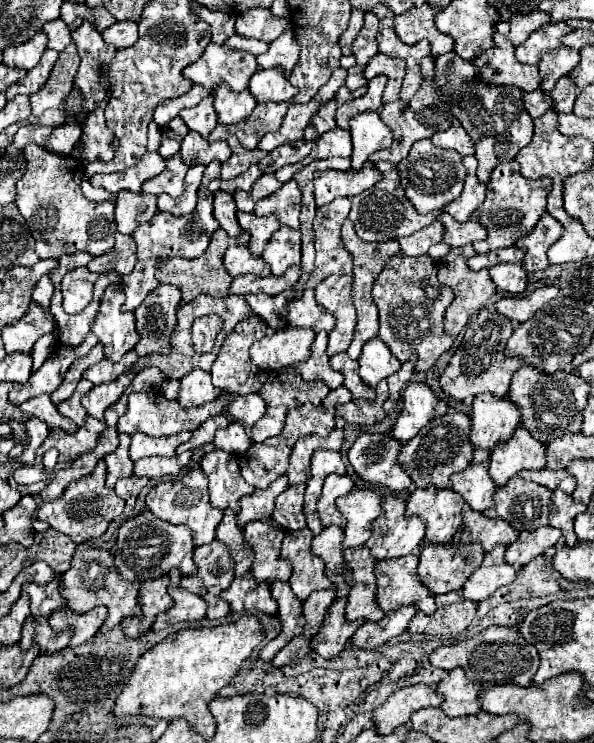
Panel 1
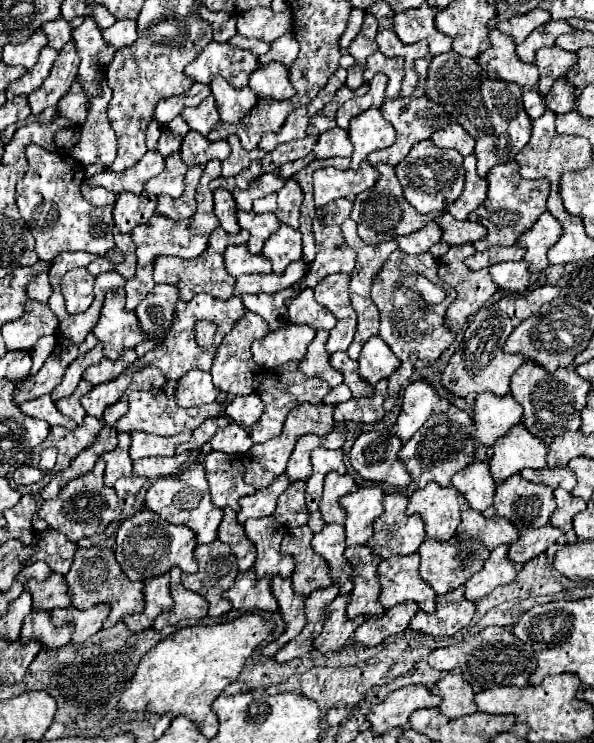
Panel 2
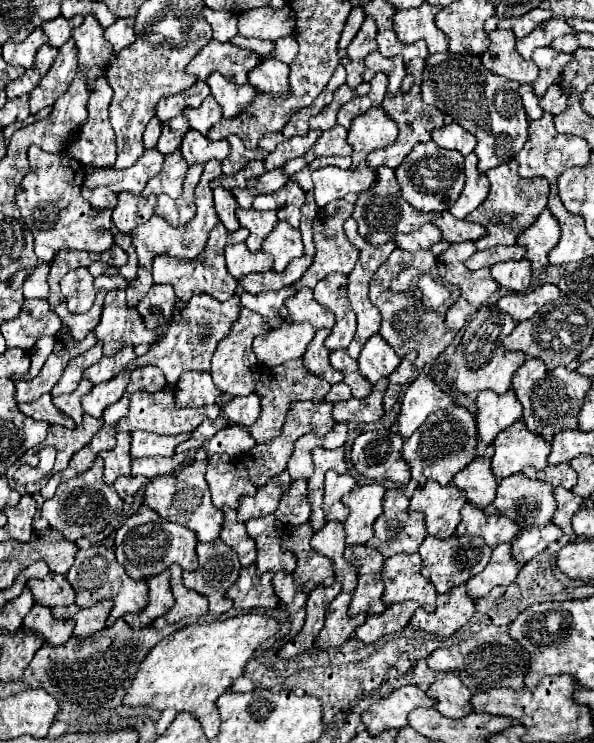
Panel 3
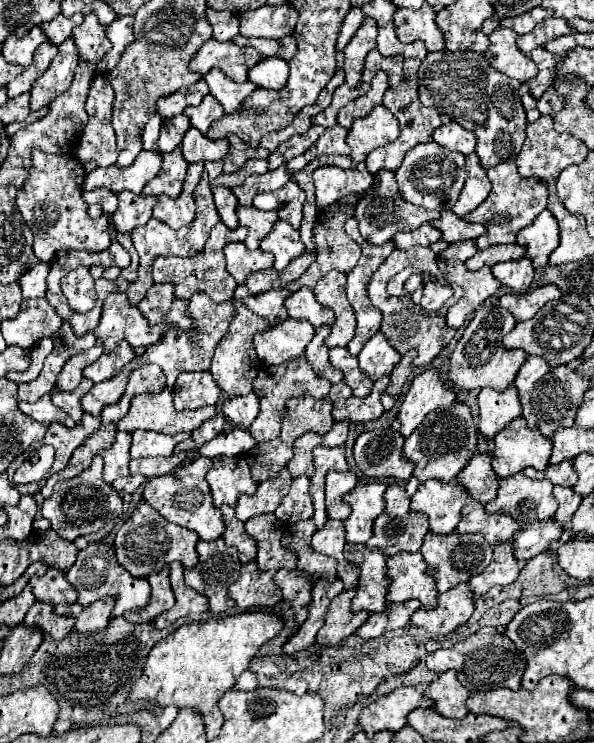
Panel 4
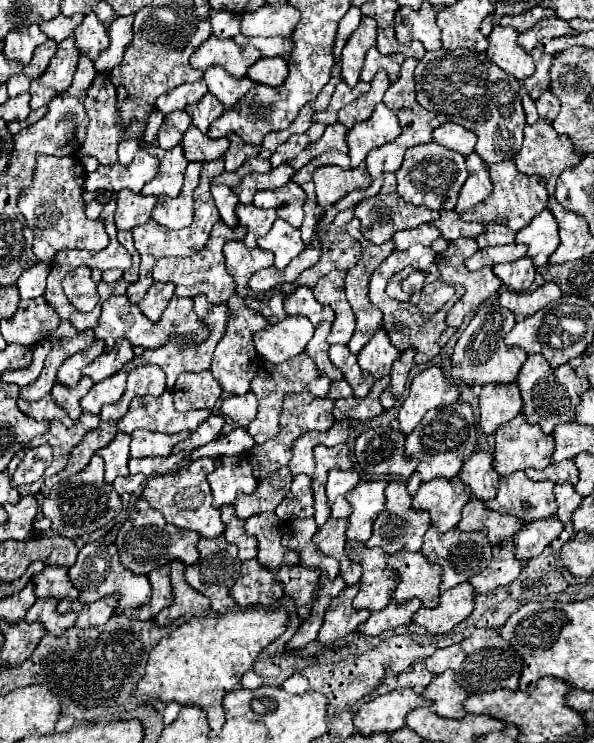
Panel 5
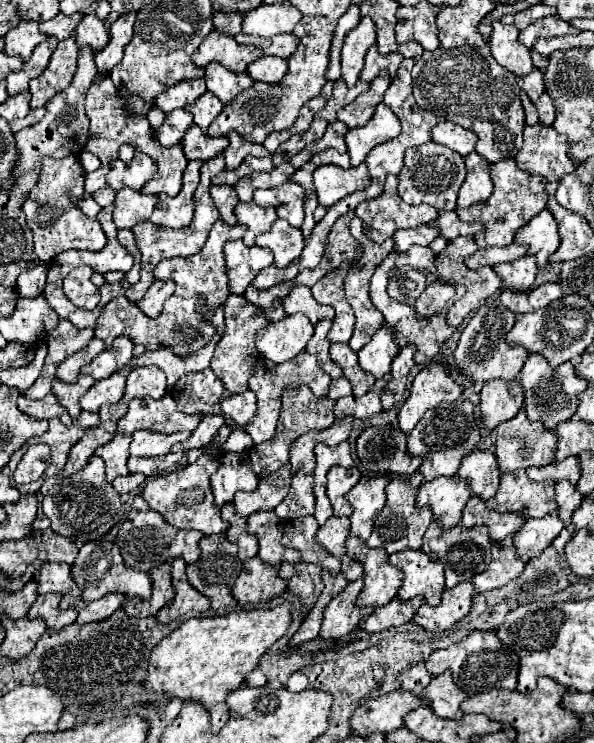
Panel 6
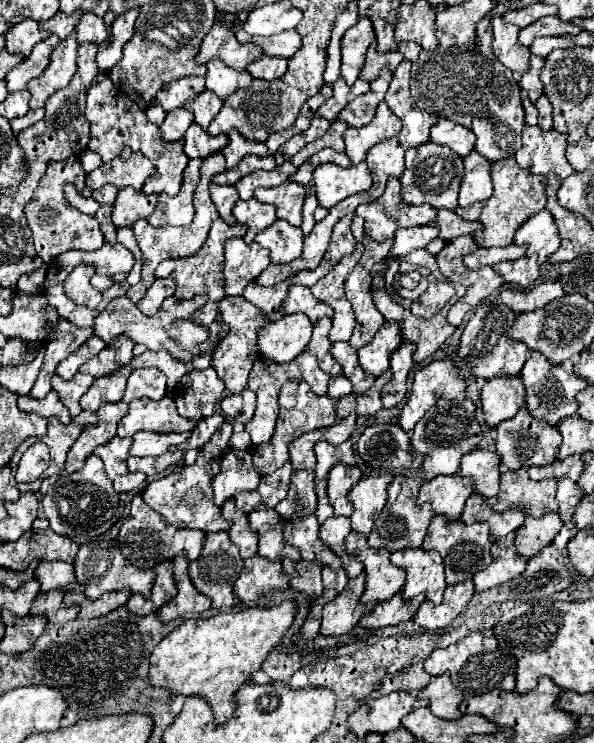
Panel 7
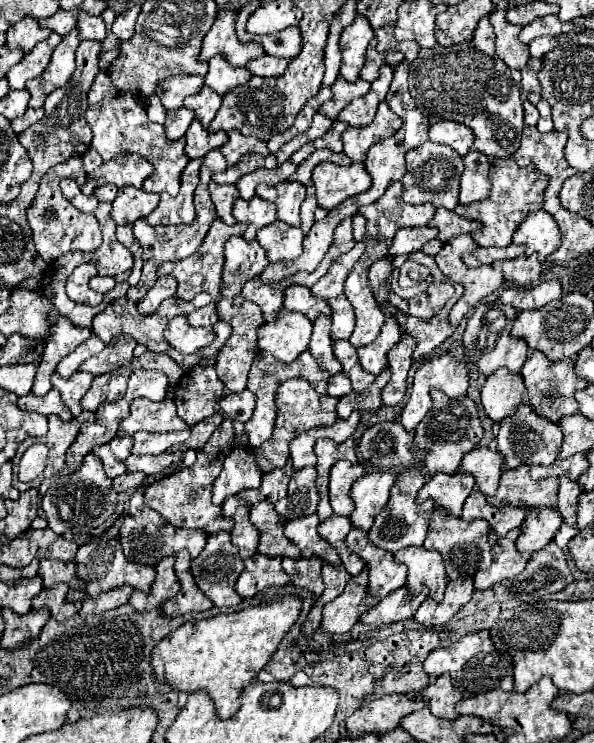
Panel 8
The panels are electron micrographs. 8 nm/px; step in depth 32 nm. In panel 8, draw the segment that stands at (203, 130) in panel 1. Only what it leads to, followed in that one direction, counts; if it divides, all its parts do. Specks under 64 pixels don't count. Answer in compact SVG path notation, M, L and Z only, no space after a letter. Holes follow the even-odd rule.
M206 86L202 88L202 92L190 96L188 100L184 100L184 106L196 112L196 118L204 124L204 128L208 128L208 124L216 116L216 112L220 110L220 104L222 104L222 98Z

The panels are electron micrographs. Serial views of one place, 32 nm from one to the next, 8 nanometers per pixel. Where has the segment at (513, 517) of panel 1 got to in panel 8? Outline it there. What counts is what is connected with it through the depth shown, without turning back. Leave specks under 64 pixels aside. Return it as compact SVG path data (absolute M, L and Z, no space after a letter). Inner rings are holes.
M520 466L516 470L506 470L502 474L500 488L496 496L488 498L488 504L496 508L516 506L524 510L556 508L556 492L558 478L532 480L528 476L528 466Z

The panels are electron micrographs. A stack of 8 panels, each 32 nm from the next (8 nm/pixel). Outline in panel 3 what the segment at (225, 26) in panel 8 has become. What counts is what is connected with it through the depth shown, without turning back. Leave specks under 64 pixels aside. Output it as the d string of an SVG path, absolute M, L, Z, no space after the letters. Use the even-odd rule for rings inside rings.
M210 40L188 64L188 74L206 82L212 72L222 72L226 80L232 80L234 84L246 84L248 72L252 72L256 64L260 64L260 56L256 52L238 48L230 42L222 44Z

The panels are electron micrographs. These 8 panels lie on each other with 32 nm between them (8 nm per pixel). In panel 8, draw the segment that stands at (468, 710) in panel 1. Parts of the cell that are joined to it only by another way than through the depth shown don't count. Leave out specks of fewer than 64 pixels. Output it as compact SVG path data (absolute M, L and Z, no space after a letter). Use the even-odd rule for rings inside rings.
M448 674L432 678L428 688L424 688L420 694L424 700L428 700L428 706L434 716L446 720L456 720L460 716L456 712L456 704L462 700L462 694L452 686Z

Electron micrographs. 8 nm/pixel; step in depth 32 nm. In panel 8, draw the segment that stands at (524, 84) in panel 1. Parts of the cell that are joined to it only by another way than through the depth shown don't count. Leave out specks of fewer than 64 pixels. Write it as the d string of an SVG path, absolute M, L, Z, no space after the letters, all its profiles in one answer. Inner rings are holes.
M506 12L490 14L490 24L494 26L494 34L496 34L496 54L500 56L500 60L504 60L508 68L522 70L524 64L528 64L530 52L528 46L524 46L518 40L520 26L512 26L510 22L506 22L504 14Z

